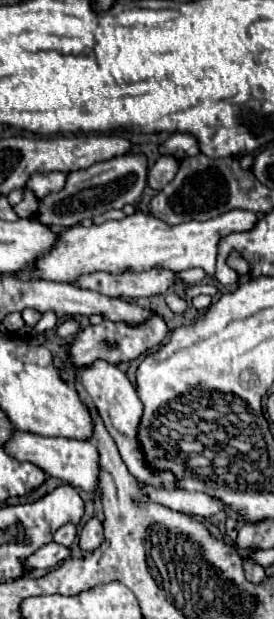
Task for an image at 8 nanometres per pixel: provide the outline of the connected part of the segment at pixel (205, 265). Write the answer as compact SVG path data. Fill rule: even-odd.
M228 211L208 221L188 221L180 225L168 225L152 215L134 213L130 217L124 217L122 221L106 221L102 225L92 225L92 227L76 225L60 233L60 239L52 249L52 253L40 259L36 269L22 271L16 277L72 283L82 273L92 273L92 271L120 273L124 269L142 271L152 267L166 267L172 271L186 271L192 267L200 267L208 275L214 275L220 239L236 231L250 231L256 219L258 215L252 211Z

